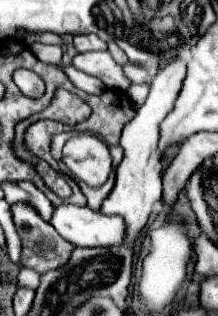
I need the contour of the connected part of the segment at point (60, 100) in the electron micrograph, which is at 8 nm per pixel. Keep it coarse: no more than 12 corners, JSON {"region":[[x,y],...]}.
{"region":[[57,90],[51,106],[31,116],[79,124],[91,108],[75,94]]}

